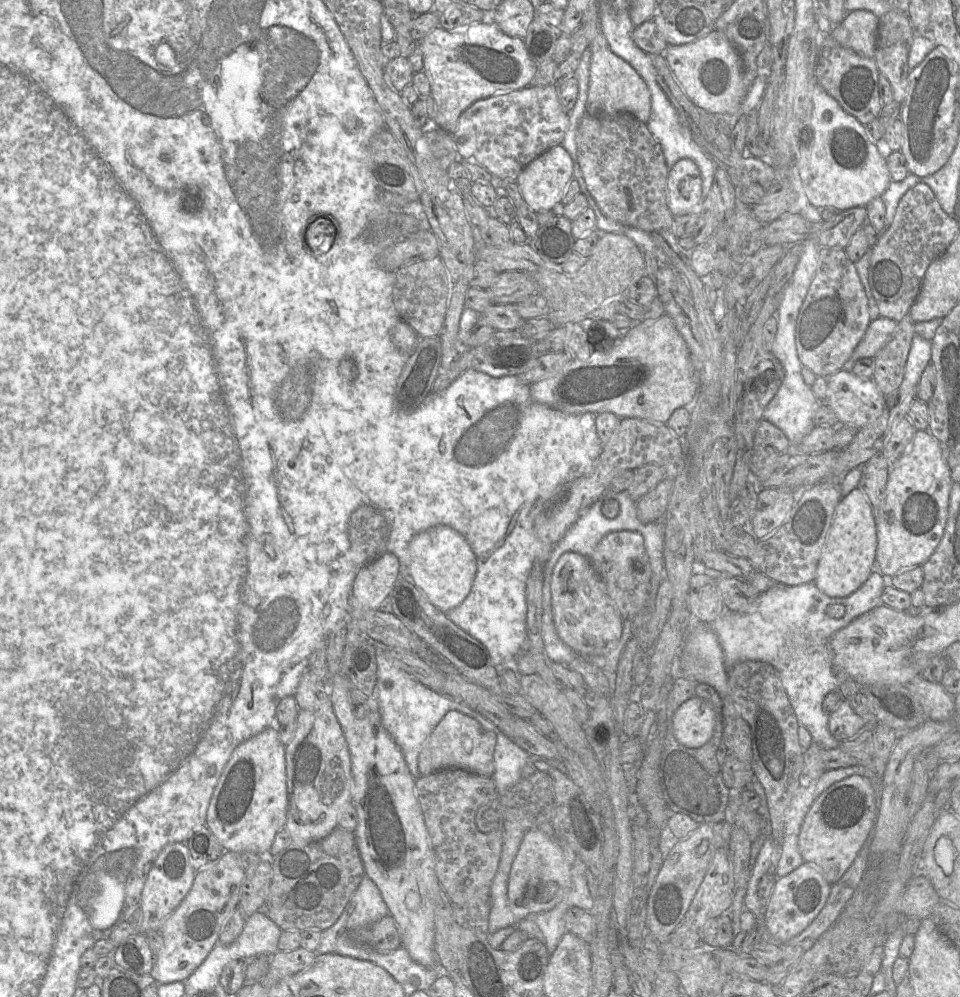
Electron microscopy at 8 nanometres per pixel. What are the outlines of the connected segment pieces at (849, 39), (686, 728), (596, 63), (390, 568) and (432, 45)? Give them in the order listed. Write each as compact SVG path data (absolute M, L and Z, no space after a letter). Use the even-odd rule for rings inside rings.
M855 10L846 14L844 20L834 25L829 33L830 38L839 45L850 48L865 58L874 58L877 43L879 18L868 10Z
M698 696L682 703L671 720L677 741L688 748L699 748L711 738L716 722L711 704Z
M602 31L595 36L589 48L591 60L586 114L625 112L646 124L651 114L651 95L643 79L629 63L611 51Z
M386 552L367 562L358 571L352 585L351 595L368 609L380 609L399 578L399 559L395 554Z
M472 23L468 27L447 31L440 26L433 29L422 41L418 41L423 52L423 71L431 85L431 96L436 103L433 127L453 135L461 113L477 100L502 92L510 92L530 86L537 66L530 58L524 40L504 34L495 23Z

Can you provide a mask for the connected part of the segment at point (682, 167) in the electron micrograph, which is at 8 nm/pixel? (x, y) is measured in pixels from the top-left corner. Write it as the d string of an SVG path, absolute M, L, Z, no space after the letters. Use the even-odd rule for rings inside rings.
M688 158L669 169L667 205L673 216L696 211L703 200L702 179L697 164Z

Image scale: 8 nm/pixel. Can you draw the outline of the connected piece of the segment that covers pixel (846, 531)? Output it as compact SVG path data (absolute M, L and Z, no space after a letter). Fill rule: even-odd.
M853 489L842 497L819 559L814 583L829 597L846 597L858 590L876 568L877 529L873 508L864 492Z

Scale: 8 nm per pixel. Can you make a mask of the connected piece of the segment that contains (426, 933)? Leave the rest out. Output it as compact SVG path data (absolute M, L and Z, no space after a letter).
M336 674L330 677L328 683L330 685L330 700L333 707L333 711L341 725L345 739L348 744L349 753L351 756L352 763L352 803L354 804L357 815L358 815L358 825L356 830L354 831L356 846L360 853L364 869L365 875L369 877L380 890L382 897L387 905L387 908L390 912L390 915L394 918L397 927L401 936L401 945L404 946L411 959L416 963L425 966L425 967L434 967L438 965L437 956L434 949L434 933L435 933L435 907L438 903L438 890L440 888L440 883L436 875L435 871L435 862L434 862L434 848L431 841L430 834L426 827L426 823L423 817L423 813L421 811L416 792L415 792L415 781L416 779L410 773L407 764L405 762L404 756L400 748L394 742L389 733L385 730L382 725L381 715L379 710L379 705L377 706L377 710L370 711L369 714L362 719L358 719L353 714L349 696L347 693L347 682L345 679L346 676Z

